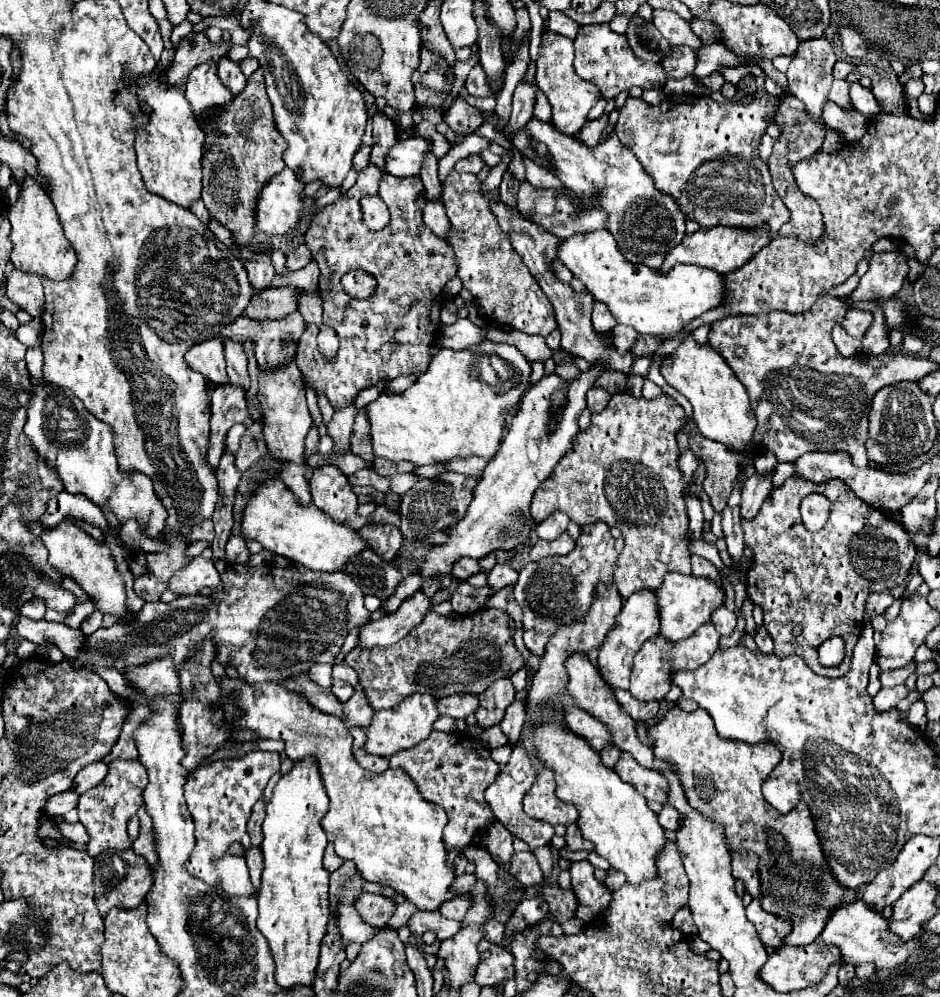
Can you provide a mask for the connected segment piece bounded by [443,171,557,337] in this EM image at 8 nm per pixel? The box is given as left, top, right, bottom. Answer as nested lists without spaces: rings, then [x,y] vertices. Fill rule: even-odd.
[[[451,171],[443,183],[443,205],[451,223],[447,243],[455,253],[457,277],[463,281],[463,289],[467,289],[483,309],[487,323],[509,325],[527,335],[547,337],[557,329],[553,307],[537,281],[531,277],[523,259],[513,251],[507,233],[501,231],[489,209],[489,201],[497,199],[499,191],[481,195],[479,187],[481,183],[473,173],[457,171]]]

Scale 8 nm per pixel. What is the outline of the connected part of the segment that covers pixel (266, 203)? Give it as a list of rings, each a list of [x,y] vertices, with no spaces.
[[[283,169],[275,177],[271,177],[271,181],[267,181],[267,185],[261,189],[257,197],[255,227],[267,235],[289,235],[293,229],[297,229],[297,223],[301,219],[301,207],[303,207],[301,191],[303,191],[303,183],[295,177],[291,169]]]

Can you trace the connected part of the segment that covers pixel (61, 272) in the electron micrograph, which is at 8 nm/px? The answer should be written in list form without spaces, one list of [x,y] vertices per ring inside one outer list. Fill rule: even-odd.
[[[27,179],[21,185],[21,195],[15,205],[9,209],[9,221],[11,221],[11,241],[15,243],[11,251],[11,263],[15,269],[21,269],[29,275],[37,277],[49,277],[53,281],[63,281],[71,277],[75,265],[77,265],[77,255],[71,247],[71,243],[63,235],[63,227],[59,223],[57,211],[49,199],[49,195],[31,179]]]

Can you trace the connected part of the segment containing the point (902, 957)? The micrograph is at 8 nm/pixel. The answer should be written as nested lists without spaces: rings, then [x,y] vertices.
[[[857,899],[851,905],[835,909],[821,933],[821,939],[827,945],[835,945],[841,951],[841,957],[845,963],[851,963],[851,965],[875,963],[877,967],[887,967],[887,969],[897,969],[901,963],[905,963],[907,957],[915,953],[923,941],[921,937],[915,937],[903,943],[897,935],[889,931],[889,921],[883,919],[881,913],[875,913],[873,909],[869,909],[861,899]]]

